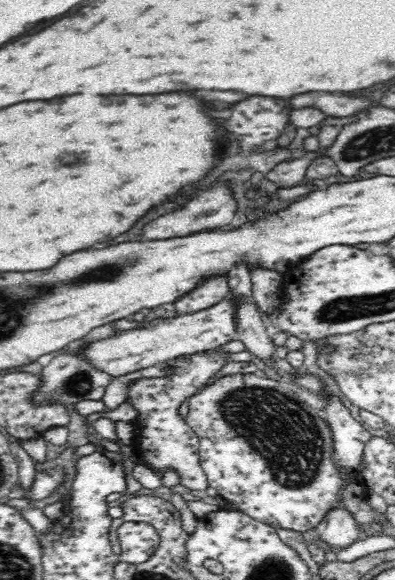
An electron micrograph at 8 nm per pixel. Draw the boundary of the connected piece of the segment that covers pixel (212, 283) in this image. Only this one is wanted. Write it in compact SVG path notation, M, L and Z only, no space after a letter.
M226 274L207 278L202 284L196 285L192 291L176 299L172 303L173 311L181 316L216 305L226 298L231 291L227 280Z

